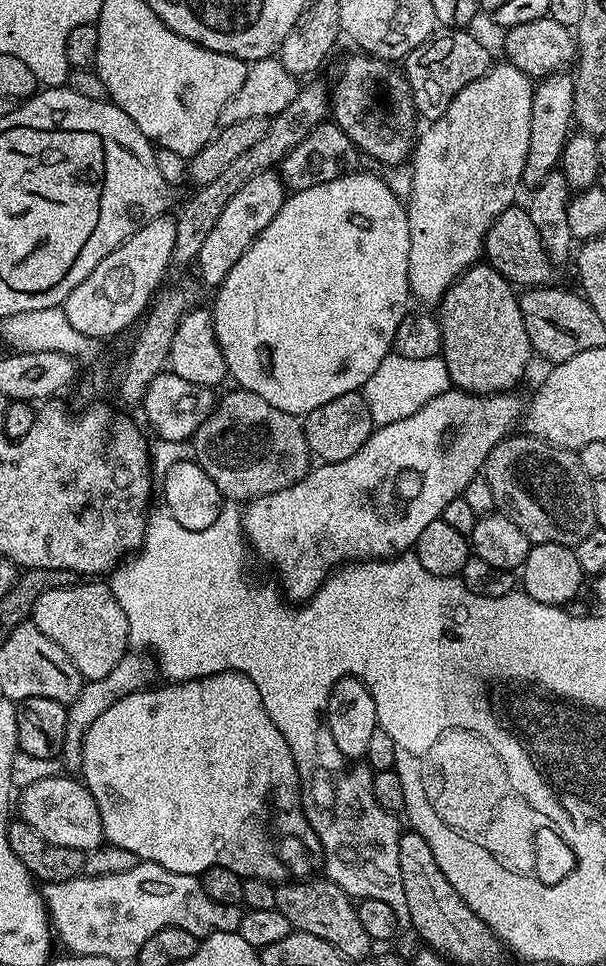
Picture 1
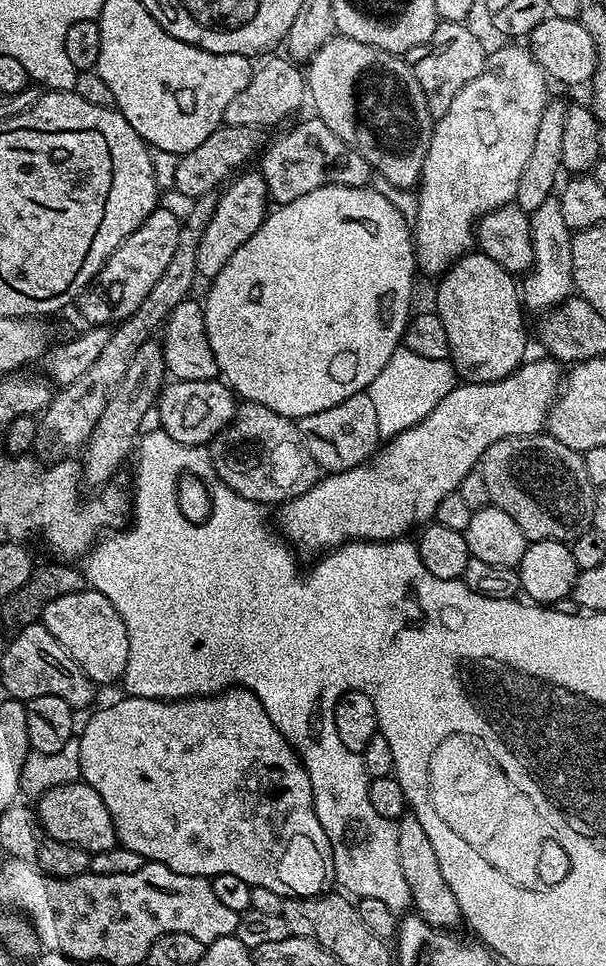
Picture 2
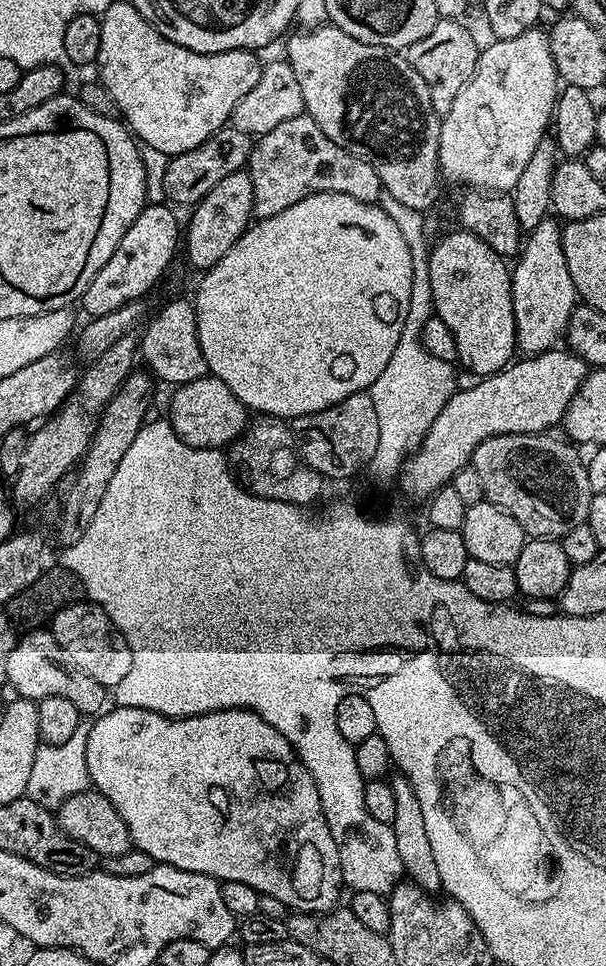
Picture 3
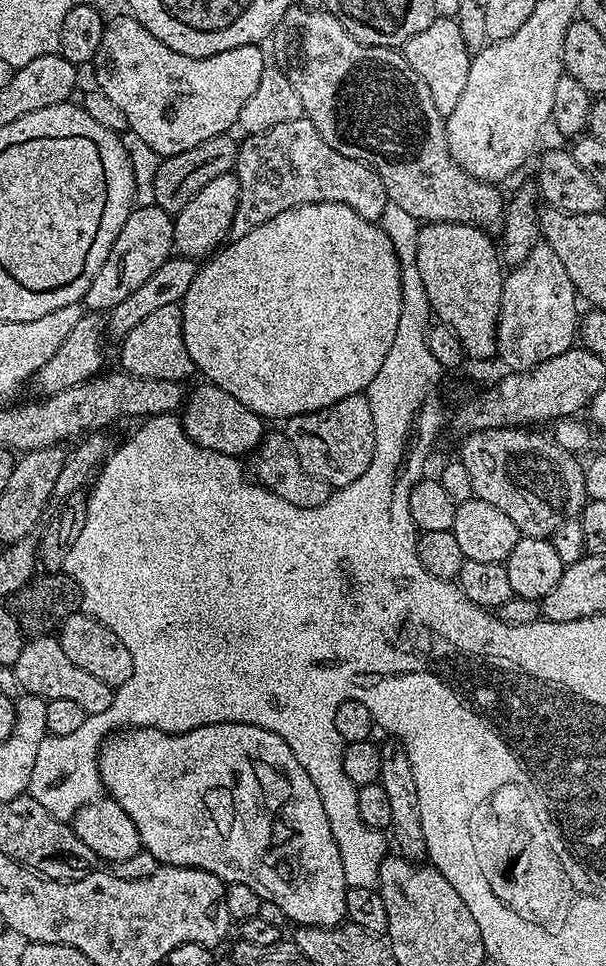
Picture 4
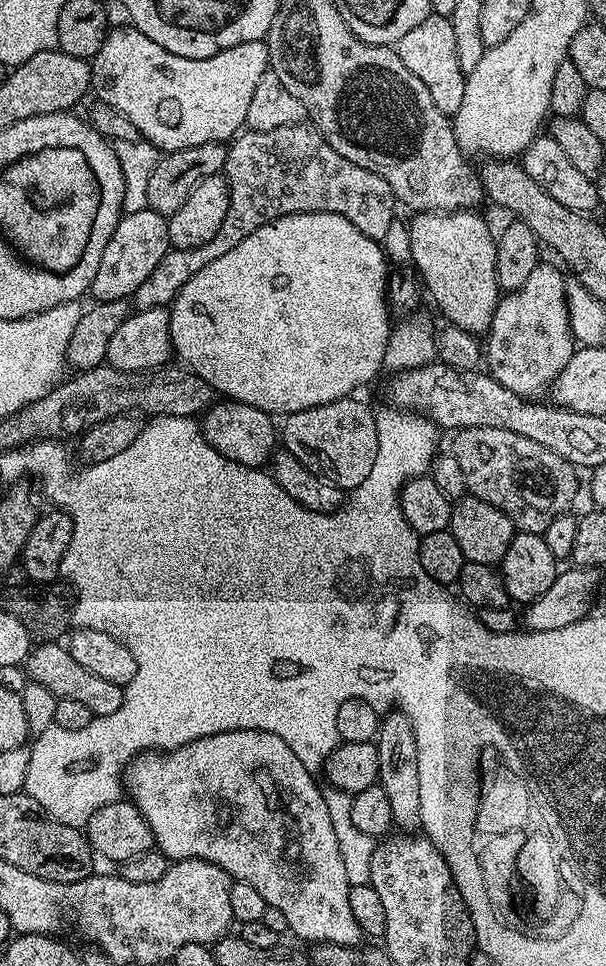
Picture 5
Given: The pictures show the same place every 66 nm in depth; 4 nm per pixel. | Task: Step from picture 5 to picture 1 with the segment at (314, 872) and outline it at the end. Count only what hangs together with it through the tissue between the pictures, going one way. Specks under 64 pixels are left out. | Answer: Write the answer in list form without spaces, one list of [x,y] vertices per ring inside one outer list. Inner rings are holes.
[[[231,670],[219,672],[213,676],[204,676],[200,680],[182,680],[168,682],[165,688],[149,686],[142,692],[123,696],[110,710],[98,714],[98,718],[90,726],[84,736],[82,745],[82,782],[90,790],[94,802],[98,806],[98,814],[102,814],[104,839],[113,848],[130,850],[136,855],[137,861],[151,862],[166,870],[174,870],[174,874],[186,874],[199,877],[214,866],[226,866],[226,870],[234,870],[242,878],[253,876],[273,882],[284,882],[289,879],[288,868],[293,877],[304,878],[309,875],[312,860],[323,861],[324,851],[316,831],[304,813],[304,803],[300,793],[301,769],[294,762],[294,754],[282,738],[282,730],[274,726],[270,714],[266,714],[264,697],[258,694],[258,686],[250,682],[248,676]]]

